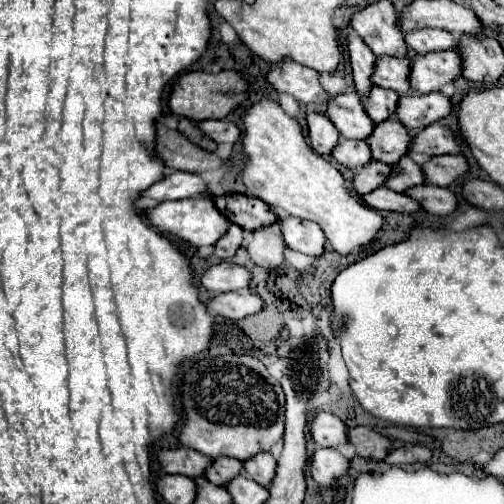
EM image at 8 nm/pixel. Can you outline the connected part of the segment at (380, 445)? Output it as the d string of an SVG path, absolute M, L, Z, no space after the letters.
M355 427L349 429L349 441L357 447L357 453L361 457L369 457L369 459L379 459L383 461L389 451L391 451L391 439L385 437L383 433L371 429L371 427Z

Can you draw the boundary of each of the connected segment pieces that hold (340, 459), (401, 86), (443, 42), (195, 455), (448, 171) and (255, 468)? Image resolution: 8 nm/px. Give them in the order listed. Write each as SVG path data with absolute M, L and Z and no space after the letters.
M317 449L313 455L313 463L309 465L309 473L321 485L331 489L341 477L349 473L351 461L345 459L337 449Z
M379 57L373 73L373 83L377 87L397 91L399 95L411 95L413 87L409 87L409 71L411 59Z
M417 29L405 35L405 41L409 45L409 49L413 49L415 53L431 53L431 51L447 51L447 49L455 49L459 45L459 37L449 33L449 31L441 31L441 29Z
M165 449L159 453L159 463L167 473L181 473L187 477L197 477L205 475L205 469L209 467L213 459L207 455L201 455L195 449Z
M441 155L433 157L431 163L423 165L423 173L427 177L427 183L449 187L451 183L469 173L469 163L463 155Z
M259 453L253 459L245 461L245 471L251 479L255 479L259 485L269 487L273 481L277 469L277 459L271 453Z

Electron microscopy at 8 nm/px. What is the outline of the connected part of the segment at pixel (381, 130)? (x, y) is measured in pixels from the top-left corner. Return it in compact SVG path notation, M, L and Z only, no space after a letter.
M387 119L383 123L377 123L371 137L367 139L373 159L395 165L401 157L409 153L409 143L413 135L407 131L407 127L397 119Z

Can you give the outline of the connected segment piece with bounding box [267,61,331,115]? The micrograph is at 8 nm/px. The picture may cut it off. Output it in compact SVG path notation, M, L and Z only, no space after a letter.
M287 61L281 65L271 65L267 81L281 93L289 93L299 103L315 103L317 113L325 115L331 95L321 87L319 73L303 67L299 63Z

